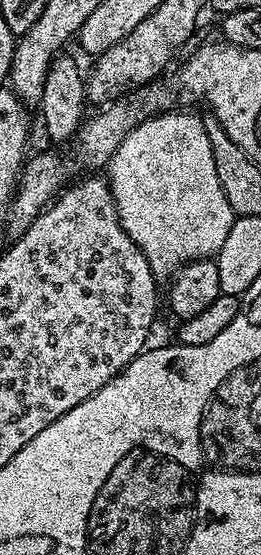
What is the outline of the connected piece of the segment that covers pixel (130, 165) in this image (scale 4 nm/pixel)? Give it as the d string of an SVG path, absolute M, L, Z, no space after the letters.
M154 125L136 127L123 140L120 148L116 148L110 158L108 181L124 232L128 232L136 248L144 252L155 279L163 280L177 274L180 267L190 262L217 256L236 215L232 204L228 204L228 196L224 196L224 188L220 188L220 176L216 176L216 160L212 160L212 144L208 144L208 132L204 132L202 125Z

